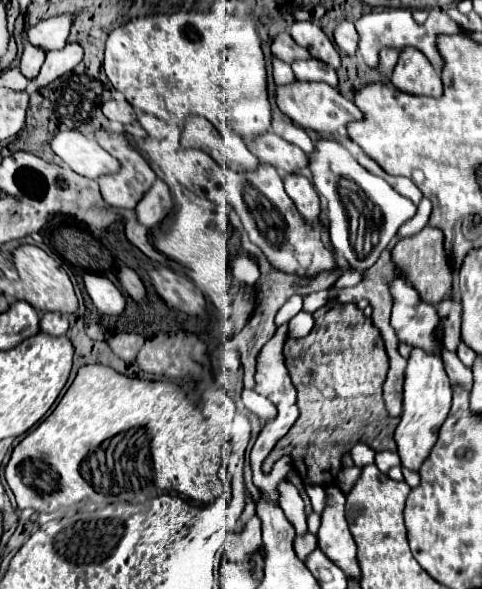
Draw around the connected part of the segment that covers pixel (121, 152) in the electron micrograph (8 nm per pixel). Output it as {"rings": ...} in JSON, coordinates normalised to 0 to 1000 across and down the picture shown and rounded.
{"rings":[[[201,222],[201,239],[205,246],[226,256],[234,267],[243,267],[251,273],[251,290],[234,294],[234,297],[218,297],[205,301],[201,311],[210,317],[210,334],[218,338],[218,345],[226,345],[230,351],[255,351],[255,355],[276,355],[284,348],[284,341],[297,334],[297,328],[317,314],[322,307],[322,294],[317,287],[305,280],[305,273],[288,263],[288,256],[280,256],[268,239],[247,229],[247,226],[222,226],[222,222]]]}

